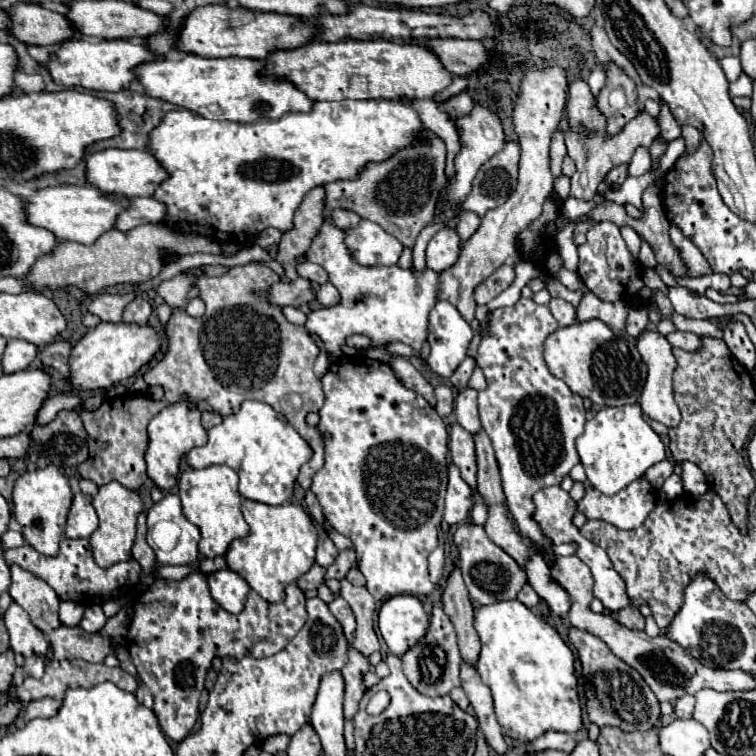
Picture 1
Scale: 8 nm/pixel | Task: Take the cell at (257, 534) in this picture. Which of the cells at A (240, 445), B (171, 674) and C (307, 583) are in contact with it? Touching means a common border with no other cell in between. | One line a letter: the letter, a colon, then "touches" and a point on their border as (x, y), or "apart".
A: touches (265, 503)
B: touches (271, 601)
C: touches (306, 572)

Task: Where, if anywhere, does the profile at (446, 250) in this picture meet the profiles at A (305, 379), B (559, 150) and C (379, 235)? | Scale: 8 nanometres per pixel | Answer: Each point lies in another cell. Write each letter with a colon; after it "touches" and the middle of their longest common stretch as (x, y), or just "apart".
A: apart
B: apart
C: apart

